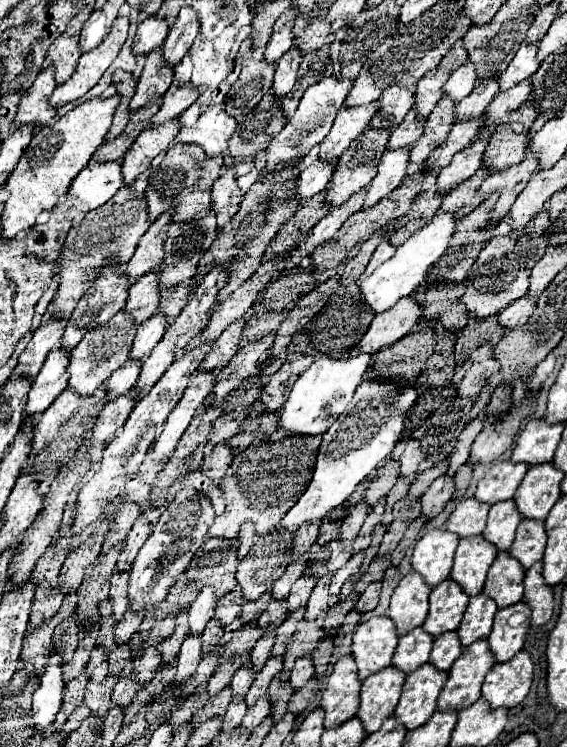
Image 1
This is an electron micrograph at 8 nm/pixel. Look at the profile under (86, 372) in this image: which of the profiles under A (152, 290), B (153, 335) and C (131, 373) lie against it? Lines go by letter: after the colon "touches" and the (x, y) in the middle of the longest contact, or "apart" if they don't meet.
A: touches (130, 315)
B: touches (132, 342)
C: touches (115, 370)

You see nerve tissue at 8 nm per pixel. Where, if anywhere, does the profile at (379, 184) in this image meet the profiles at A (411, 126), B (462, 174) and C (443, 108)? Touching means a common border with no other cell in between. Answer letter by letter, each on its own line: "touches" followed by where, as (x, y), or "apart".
A: touches (398, 148)
B: apart
C: touches (408, 160)

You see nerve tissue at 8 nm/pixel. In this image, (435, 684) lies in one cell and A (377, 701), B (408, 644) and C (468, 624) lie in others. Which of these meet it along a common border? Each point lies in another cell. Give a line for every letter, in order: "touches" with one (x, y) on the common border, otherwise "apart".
A: touches (400, 694)
B: touches (417, 668)
C: apart

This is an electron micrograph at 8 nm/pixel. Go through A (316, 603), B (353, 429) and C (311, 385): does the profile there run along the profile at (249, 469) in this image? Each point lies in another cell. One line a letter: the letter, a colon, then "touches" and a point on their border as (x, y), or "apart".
A: apart
B: touches (307, 483)
C: touches (298, 433)

